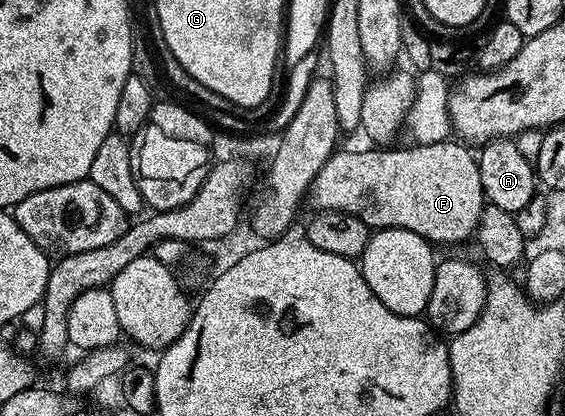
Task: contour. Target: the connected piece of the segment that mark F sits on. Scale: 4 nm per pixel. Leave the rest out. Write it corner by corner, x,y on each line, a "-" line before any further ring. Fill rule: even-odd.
452,142
416,143
415,145
411,145
412,147
402,148
401,151
396,148
396,145
389,146
387,149
372,149
376,151
343,151
343,149
337,149
314,177
306,194
307,202
312,202
316,206
315,210
317,212
341,211
342,213
350,213
354,217
358,217
370,229
379,229
382,227
410,229
410,233
418,233
418,237
428,240
433,245
439,245
439,243
460,243
463,239
471,240
476,234
476,226
482,217
482,209
486,205
484,190
482,189
482,173
480,172
480,164
477,156
473,152
471,155
467,151
469,148
463,142

